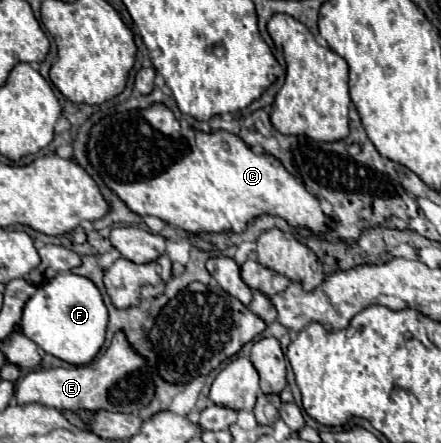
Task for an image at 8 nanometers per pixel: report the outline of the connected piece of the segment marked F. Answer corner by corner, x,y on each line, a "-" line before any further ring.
61,272
45,286
37,288
35,296
23,308
21,330
47,354
53,354
69,364
89,364
105,340
107,308
97,286
73,272

